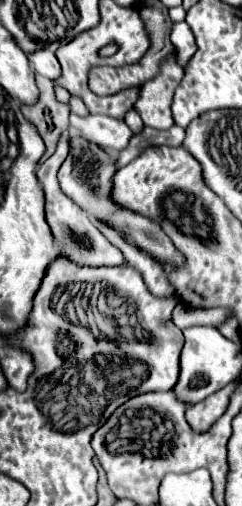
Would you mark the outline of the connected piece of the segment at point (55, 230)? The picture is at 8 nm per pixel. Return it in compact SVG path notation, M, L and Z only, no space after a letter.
M64 131L58 147L54 151L54 155L50 159L46 159L40 169L38 169L38 181L44 187L44 195L46 195L46 221L52 229L52 235L58 243L58 247L76 263L80 265L122 265L124 257L122 253L92 225L88 213L84 213L84 209L80 209L80 205L76 205L68 195L62 193L58 181L56 181L56 173L60 169L60 165L64 163L64 157L68 155L68 141L70 141L70 131Z

